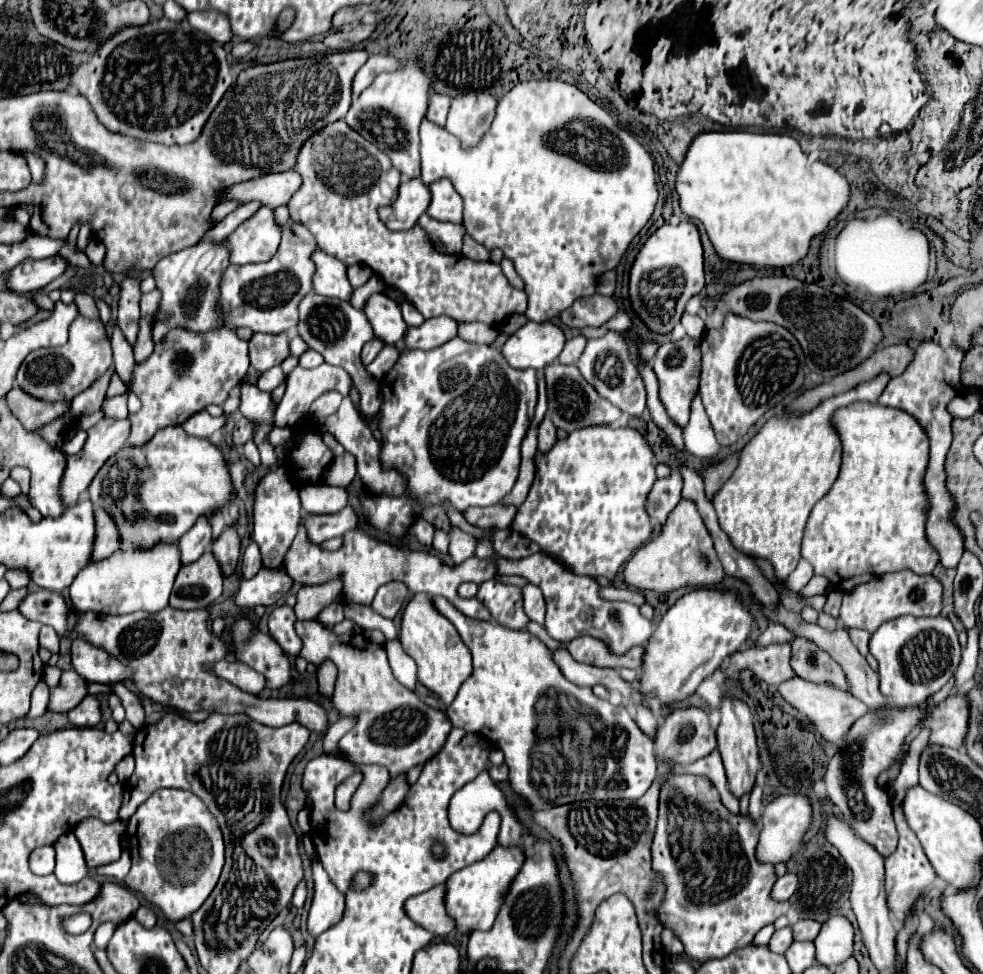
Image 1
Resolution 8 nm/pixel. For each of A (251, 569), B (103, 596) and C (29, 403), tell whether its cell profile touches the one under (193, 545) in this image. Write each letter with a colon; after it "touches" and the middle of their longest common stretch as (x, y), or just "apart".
A: apart
B: touches (178, 555)
C: apart

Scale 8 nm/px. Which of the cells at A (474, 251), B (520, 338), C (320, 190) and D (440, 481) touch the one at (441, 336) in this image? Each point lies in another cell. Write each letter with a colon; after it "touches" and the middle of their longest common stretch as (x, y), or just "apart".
A: apart
B: apart
C: touches (444, 315)
D: touches (428, 349)

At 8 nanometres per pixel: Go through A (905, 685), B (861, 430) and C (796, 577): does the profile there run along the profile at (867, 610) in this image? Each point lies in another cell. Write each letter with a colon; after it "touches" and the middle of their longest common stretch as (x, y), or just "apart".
A: touches (906, 614)
B: touches (887, 573)
C: apart

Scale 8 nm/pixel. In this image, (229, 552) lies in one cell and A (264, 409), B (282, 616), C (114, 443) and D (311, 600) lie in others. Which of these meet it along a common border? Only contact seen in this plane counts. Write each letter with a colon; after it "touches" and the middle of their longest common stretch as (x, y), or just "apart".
A: apart
B: apart
C: apart
D: apart

